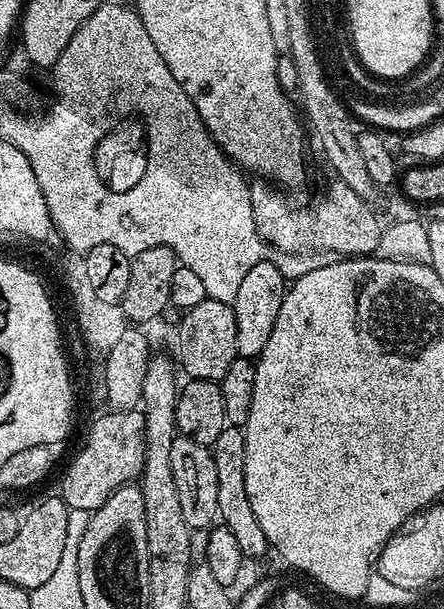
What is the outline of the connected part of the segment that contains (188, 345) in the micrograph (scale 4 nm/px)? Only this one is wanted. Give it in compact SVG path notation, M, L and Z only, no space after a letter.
M207 298L202 304L194 304L194 308L183 311L180 317L180 331L176 334L176 350L180 353L178 366L188 373L189 379L210 380L219 382L230 364L238 357L236 339L238 328L234 324L234 312L231 305L219 303L218 300Z

